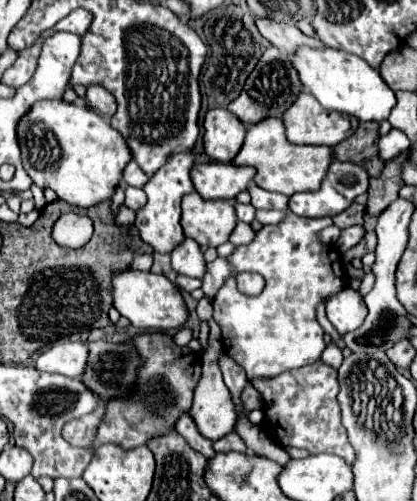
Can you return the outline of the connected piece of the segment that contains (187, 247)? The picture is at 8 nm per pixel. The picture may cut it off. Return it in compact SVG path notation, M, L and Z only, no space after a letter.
M184 239L184 243L170 255L172 267L176 273L188 275L192 279L204 279L206 275L206 261L204 253L200 251L200 245L192 239Z

